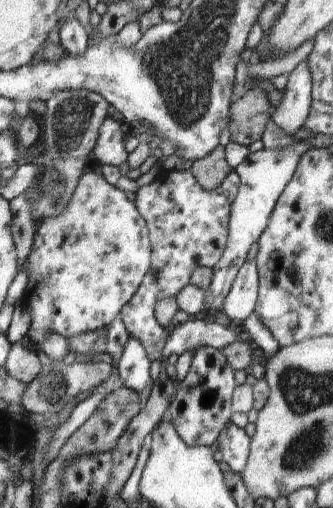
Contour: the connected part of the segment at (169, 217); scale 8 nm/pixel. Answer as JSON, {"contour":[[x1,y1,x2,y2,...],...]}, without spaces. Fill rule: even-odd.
{"contour":[[232,169,227,178,215,188,213,191,205,191,201,188,201,184,195,180,195,176,190,170,162,170,160,176,153,180,148,186,141,186,137,190,137,198,135,198,135,206,139,210,139,214,143,216,149,230,149,243,151,244,151,264,149,271,145,274,141,286,137,292,133,294,133,298,123,306,120,315,127,332,133,338,141,340,143,346,147,350,147,356,151,361,162,360,162,350,166,347,169,340,169,330,163,328,155,318,155,306,160,300,168,297,174,297,189,285,191,276,198,266,215,268,215,264,221,260,221,254,227,246,227,238,229,238,229,216,233,200,237,196,240,186,239,176]]}

